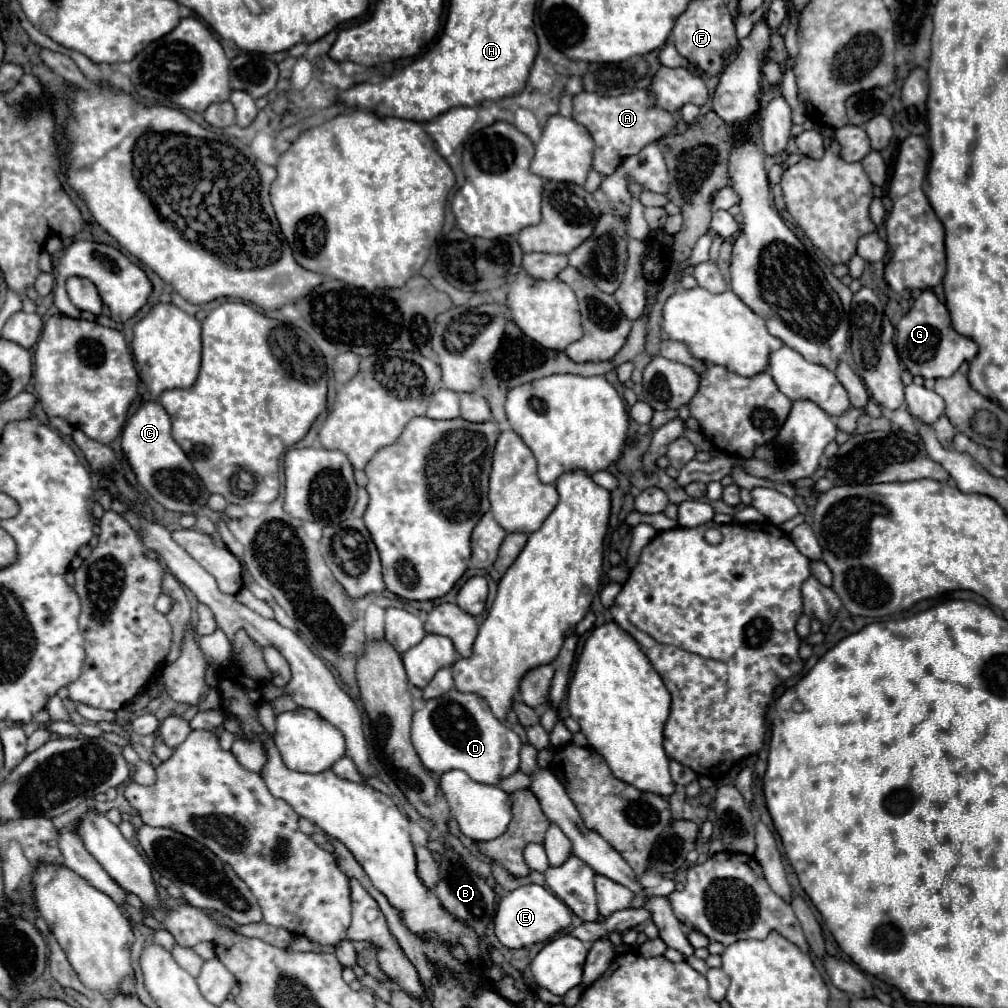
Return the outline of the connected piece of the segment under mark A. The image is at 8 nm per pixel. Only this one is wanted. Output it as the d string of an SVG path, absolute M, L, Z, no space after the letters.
M636 90L616 98L602 98L590 92L580 92L578 96L574 96L572 118L584 128L588 128L588 132L592 134L596 144L592 166L602 176L612 174L622 160L638 154L646 144L658 142L664 134L670 134L672 128L678 126L678 116L672 116L670 112L656 108L648 90Z

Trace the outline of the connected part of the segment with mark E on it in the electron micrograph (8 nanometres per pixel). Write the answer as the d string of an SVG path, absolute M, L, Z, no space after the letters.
M526 884L508 892L500 900L496 918L494 918L494 932L506 948L524 948L524 946L548 940L554 934L566 930L570 926L570 920L572 920L572 910L558 896L554 896L544 886Z

